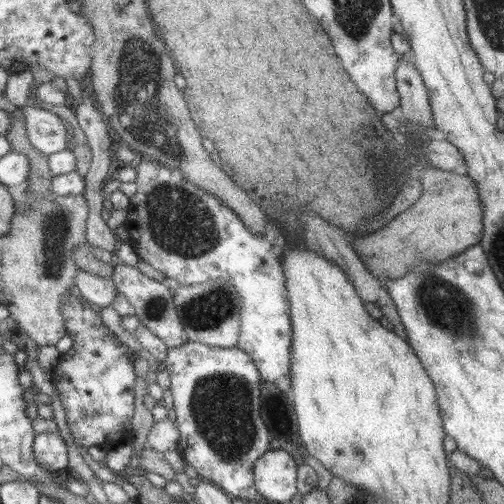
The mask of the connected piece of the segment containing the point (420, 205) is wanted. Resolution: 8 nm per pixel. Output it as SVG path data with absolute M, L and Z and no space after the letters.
M420 163L415 166L414 173L424 186L422 196L386 226L353 242L353 248L364 260L366 269L383 280L402 278L421 260L438 264L453 258L483 239L481 202L476 185L468 174L445 171L430 164L425 167Z

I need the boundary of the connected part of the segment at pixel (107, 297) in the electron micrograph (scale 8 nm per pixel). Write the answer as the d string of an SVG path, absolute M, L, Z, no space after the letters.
M79 269L75 285L80 294L97 309L109 306L117 295L117 288L110 277L100 277Z

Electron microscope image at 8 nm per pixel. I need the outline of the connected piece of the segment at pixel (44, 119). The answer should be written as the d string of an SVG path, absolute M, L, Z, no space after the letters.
M36 105L19 110L24 115L28 139L40 152L50 156L70 145L68 130L56 114Z

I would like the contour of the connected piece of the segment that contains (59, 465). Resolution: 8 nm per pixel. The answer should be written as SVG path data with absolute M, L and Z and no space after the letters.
M59 432L37 434L32 452L36 463L46 471L62 472L69 468L68 448Z

